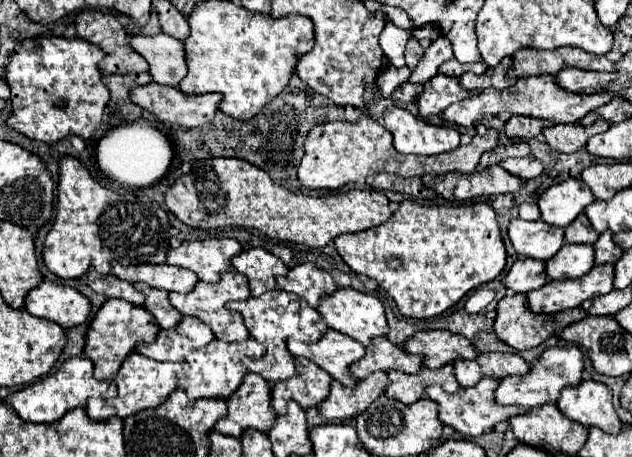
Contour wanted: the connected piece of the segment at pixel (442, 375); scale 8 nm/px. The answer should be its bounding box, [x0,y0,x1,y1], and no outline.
[386,365,460,403]

